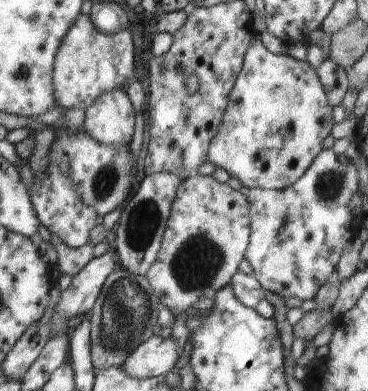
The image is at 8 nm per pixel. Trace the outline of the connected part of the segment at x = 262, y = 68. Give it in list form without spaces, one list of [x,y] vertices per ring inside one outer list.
[[[253,29],[254,41],[250,43],[242,71],[228,97],[228,107],[222,125],[216,133],[210,149],[208,162],[224,169],[232,178],[238,179],[243,187],[260,189],[287,189],[306,173],[323,151],[323,143],[333,129],[333,108],[316,71],[308,62],[297,61],[290,55],[274,55],[264,47],[261,37]]]

